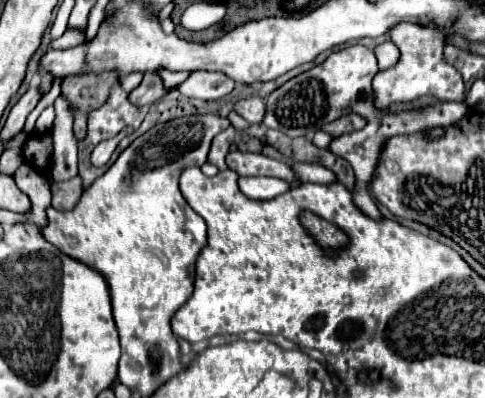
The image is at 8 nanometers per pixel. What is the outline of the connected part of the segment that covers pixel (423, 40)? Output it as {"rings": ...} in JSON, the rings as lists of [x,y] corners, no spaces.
{"rings":[[[397,24],[391,28],[391,40],[399,46],[401,58],[397,66],[377,72],[371,86],[375,94],[375,108],[389,110],[395,102],[413,102],[423,96],[433,96],[441,102],[464,102],[467,92],[455,66],[451,66],[443,56],[443,40],[445,34],[437,28],[427,28],[419,24]]]}

